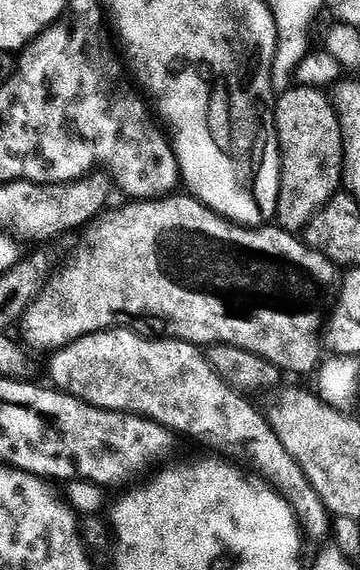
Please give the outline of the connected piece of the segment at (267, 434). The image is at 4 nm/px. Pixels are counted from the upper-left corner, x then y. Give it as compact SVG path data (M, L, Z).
M113 327L111 331L99 331L53 350L52 360L48 363L48 375L52 378L51 386L92 406L101 407L102 410L143 415L160 423L172 433L177 431L196 433L222 447L241 447L260 467L259 472L286 494L288 502L296 509L296 516L307 538L309 540L324 538L328 533L330 512L324 508L324 502L318 497L306 473L300 468L299 458L291 455L288 447L282 445L282 441L278 441L278 433L274 433L274 429L268 424L268 416L263 410L257 404L255 407L244 396L247 394L241 393L227 379L223 379L218 372L213 371L207 354L197 344L184 343L180 339L139 335L136 331L139 330Z

